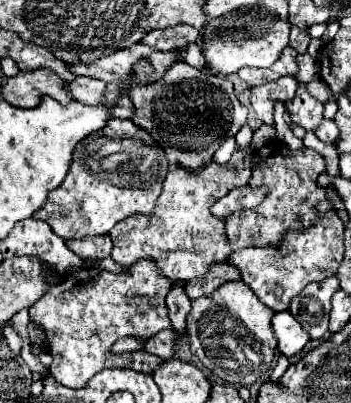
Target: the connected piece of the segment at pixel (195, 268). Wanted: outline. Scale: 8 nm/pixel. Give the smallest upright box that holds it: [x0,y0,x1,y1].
[109,147,253,283]

